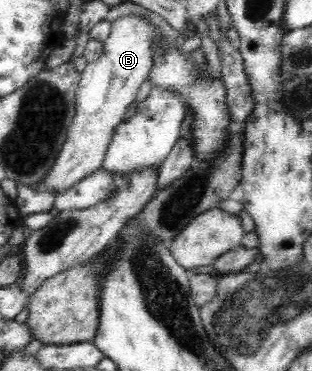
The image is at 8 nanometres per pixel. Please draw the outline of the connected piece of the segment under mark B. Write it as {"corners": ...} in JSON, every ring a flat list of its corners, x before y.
{"corners":[[122,16,111,25,112,32,103,43,102,55,98,61,88,63,80,73,75,94,75,117,53,167,37,185,32,186,34,191,62,193,100,169,115,128,124,121,128,106,136,100,142,82,149,78,154,46,158,42,156,28,142,16]]}

